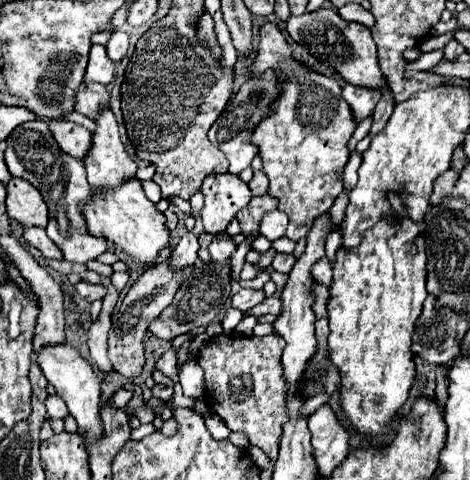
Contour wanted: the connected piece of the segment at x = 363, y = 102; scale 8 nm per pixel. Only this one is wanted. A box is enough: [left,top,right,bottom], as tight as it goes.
[343,84,381,122]

